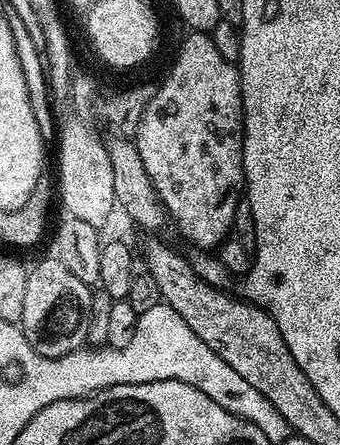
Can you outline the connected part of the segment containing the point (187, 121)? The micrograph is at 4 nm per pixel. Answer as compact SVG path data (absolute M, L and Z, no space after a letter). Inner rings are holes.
M193 31L188 34L190 37L181 45L181 50L177 53L177 58L173 61L173 66L169 69L169 74L165 77L165 82L154 92L149 101L149 106L144 109L141 120L135 126L135 140L139 147L139 156L143 158L143 167L147 167L147 175L151 175L151 183L157 192L157 198L163 203L168 220L177 224L177 229L193 245L198 245L201 249L216 250L230 236L235 219L237 204L243 200L243 190L245 188L245 168L243 167L243 139L245 138L245 122L241 112L241 74L238 66L232 61L223 59L219 55L219 47L215 47L212 36L205 31Z

